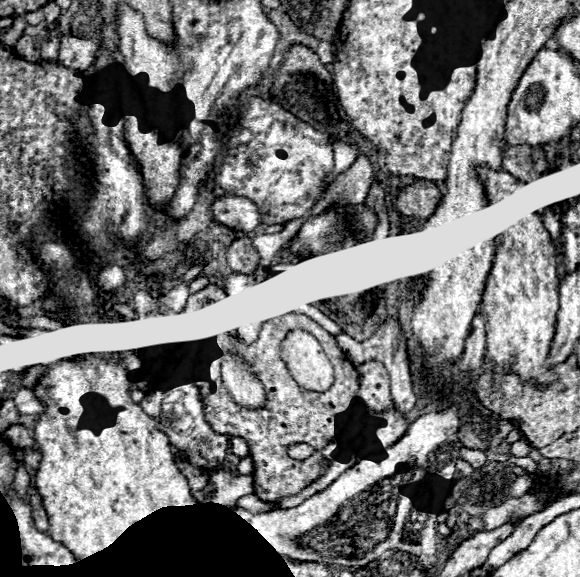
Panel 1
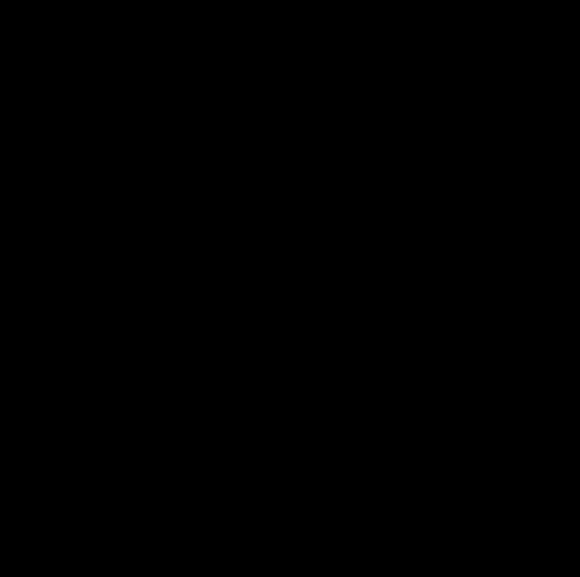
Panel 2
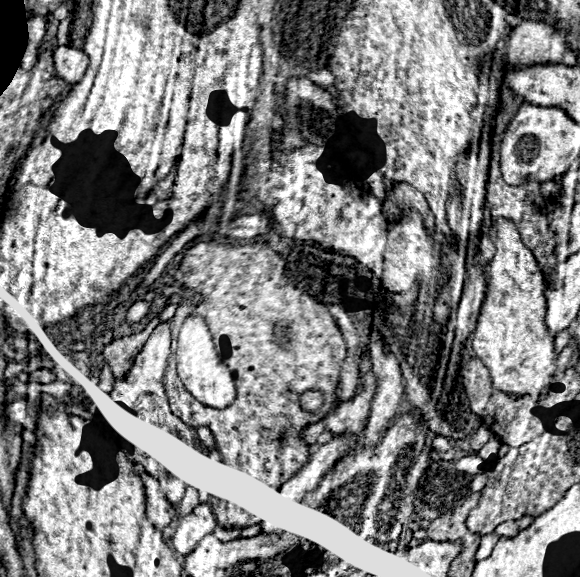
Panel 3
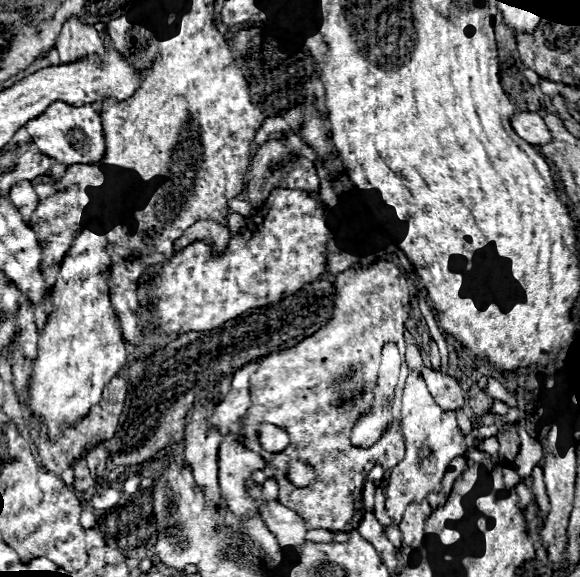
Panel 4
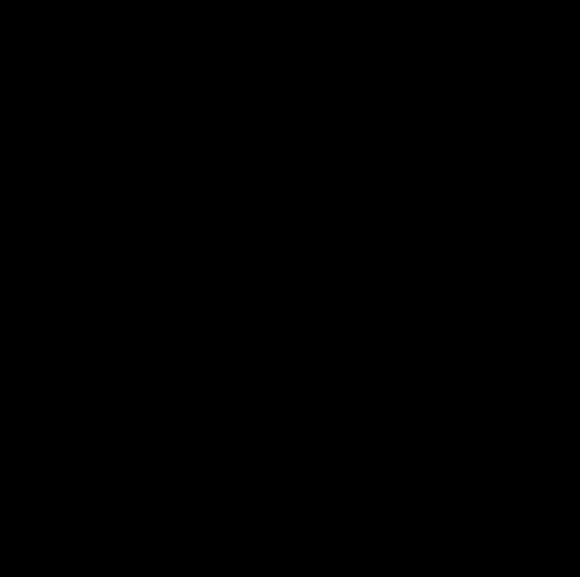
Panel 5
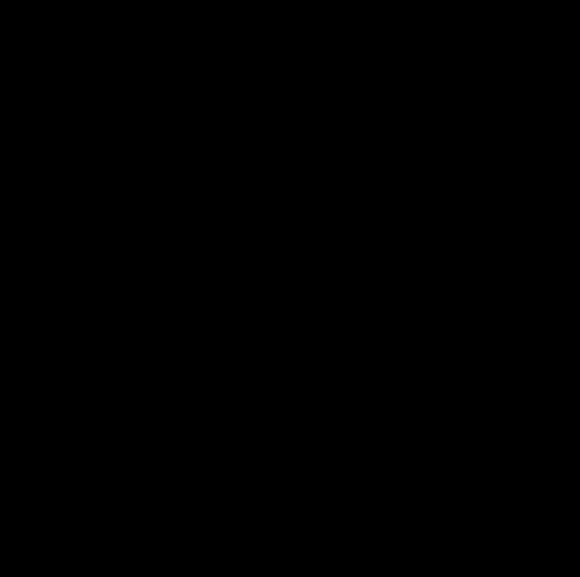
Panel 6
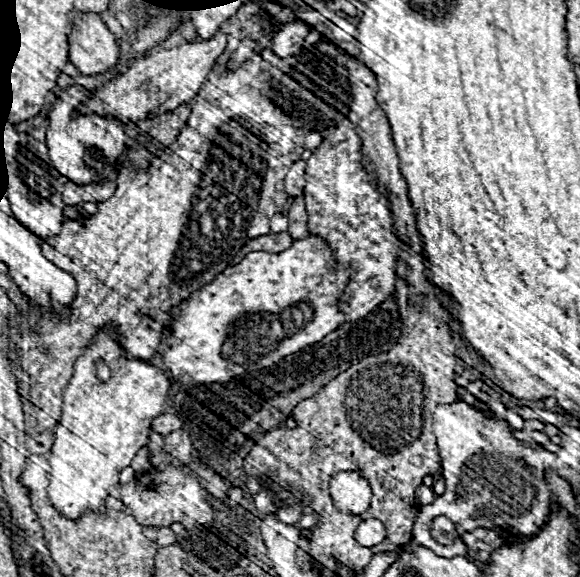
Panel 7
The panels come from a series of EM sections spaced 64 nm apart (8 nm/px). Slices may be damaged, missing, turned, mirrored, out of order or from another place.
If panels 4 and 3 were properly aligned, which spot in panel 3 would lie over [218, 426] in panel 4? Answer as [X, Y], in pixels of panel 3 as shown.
[368, 392]

